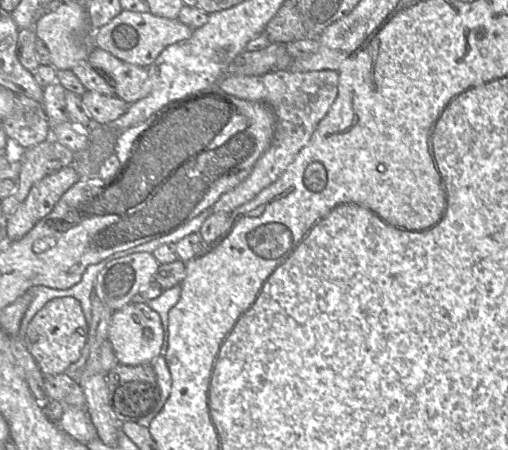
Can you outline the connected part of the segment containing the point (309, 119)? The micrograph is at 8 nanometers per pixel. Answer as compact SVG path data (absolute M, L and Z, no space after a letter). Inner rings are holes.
M280 70L259 76L228 76L219 82L218 87L239 99L267 105L275 116L274 136L269 148L257 160L249 176L235 188L223 194L211 207L212 213L230 214L274 183L299 151L307 145L317 125L328 113L337 97L338 72Z

